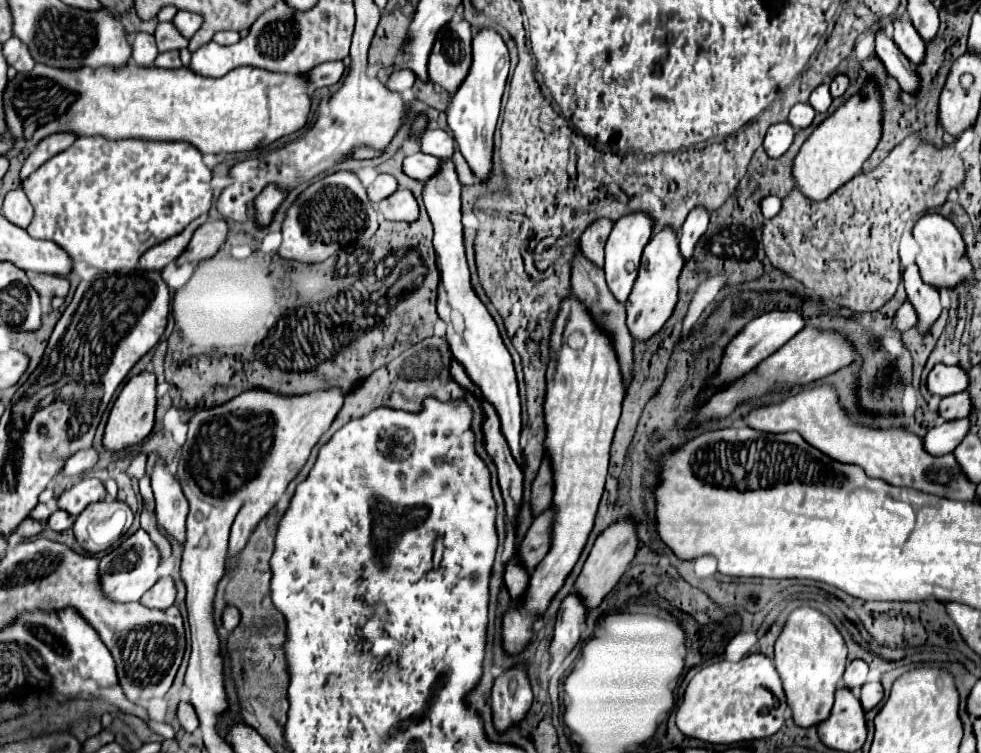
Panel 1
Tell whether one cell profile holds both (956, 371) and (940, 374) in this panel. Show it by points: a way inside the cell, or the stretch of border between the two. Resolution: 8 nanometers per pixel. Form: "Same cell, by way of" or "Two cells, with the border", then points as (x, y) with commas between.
Same cell, by way of (948, 373)

